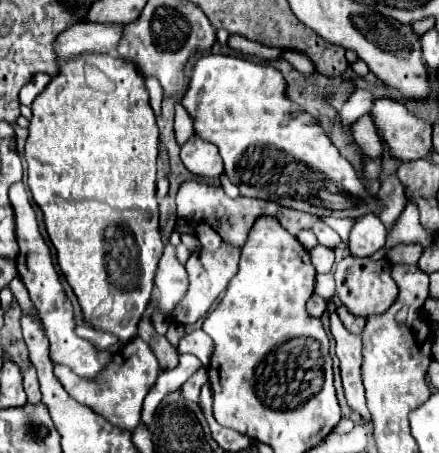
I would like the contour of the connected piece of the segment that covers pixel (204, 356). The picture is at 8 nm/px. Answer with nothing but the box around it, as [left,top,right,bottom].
[178,328,214,366]

